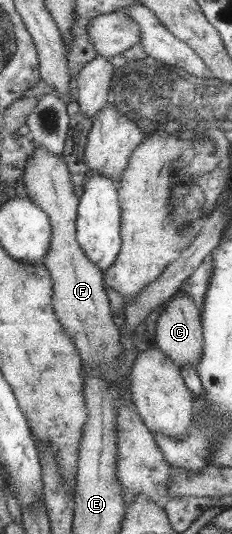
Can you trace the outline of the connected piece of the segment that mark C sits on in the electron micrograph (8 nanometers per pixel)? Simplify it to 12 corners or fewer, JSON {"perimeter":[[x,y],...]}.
{"perimeter":[[175,293],[156,322],[155,346],[181,368],[206,350],[198,305]]}

